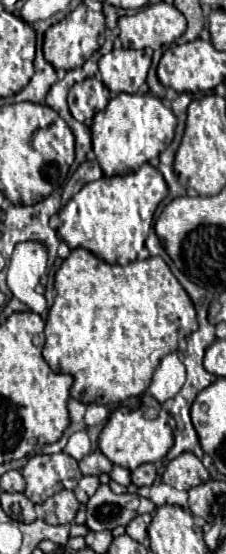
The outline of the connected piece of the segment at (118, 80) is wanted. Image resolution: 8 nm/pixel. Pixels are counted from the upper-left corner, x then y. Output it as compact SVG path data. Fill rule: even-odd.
M116 47L98 61L100 79L112 93L136 93L146 81L150 55L146 51Z

